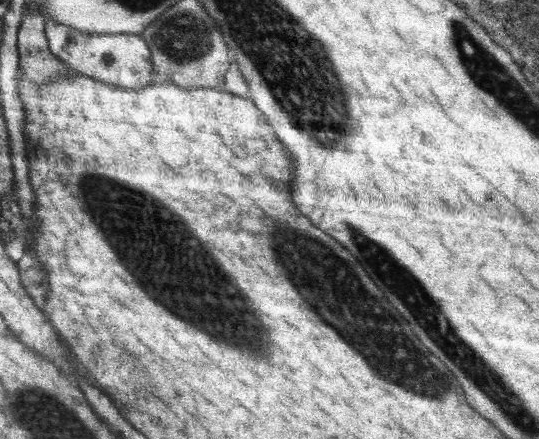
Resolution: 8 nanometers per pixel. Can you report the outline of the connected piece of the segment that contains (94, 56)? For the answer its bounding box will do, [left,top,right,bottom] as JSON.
[44,19,158,88]

